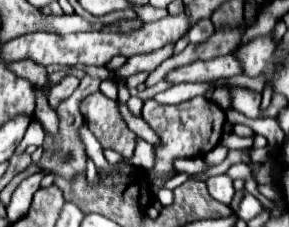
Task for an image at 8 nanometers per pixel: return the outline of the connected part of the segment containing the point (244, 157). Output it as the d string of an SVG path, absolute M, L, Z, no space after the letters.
M246 148L246 150L230 150L228 156L226 156L226 160L224 160L222 164L212 166L212 168L206 168L206 172L196 174L194 178L196 178L196 180L208 180L208 178L214 176L214 174L224 174L232 164L238 164L238 162L250 164L250 150L252 150L252 148Z

